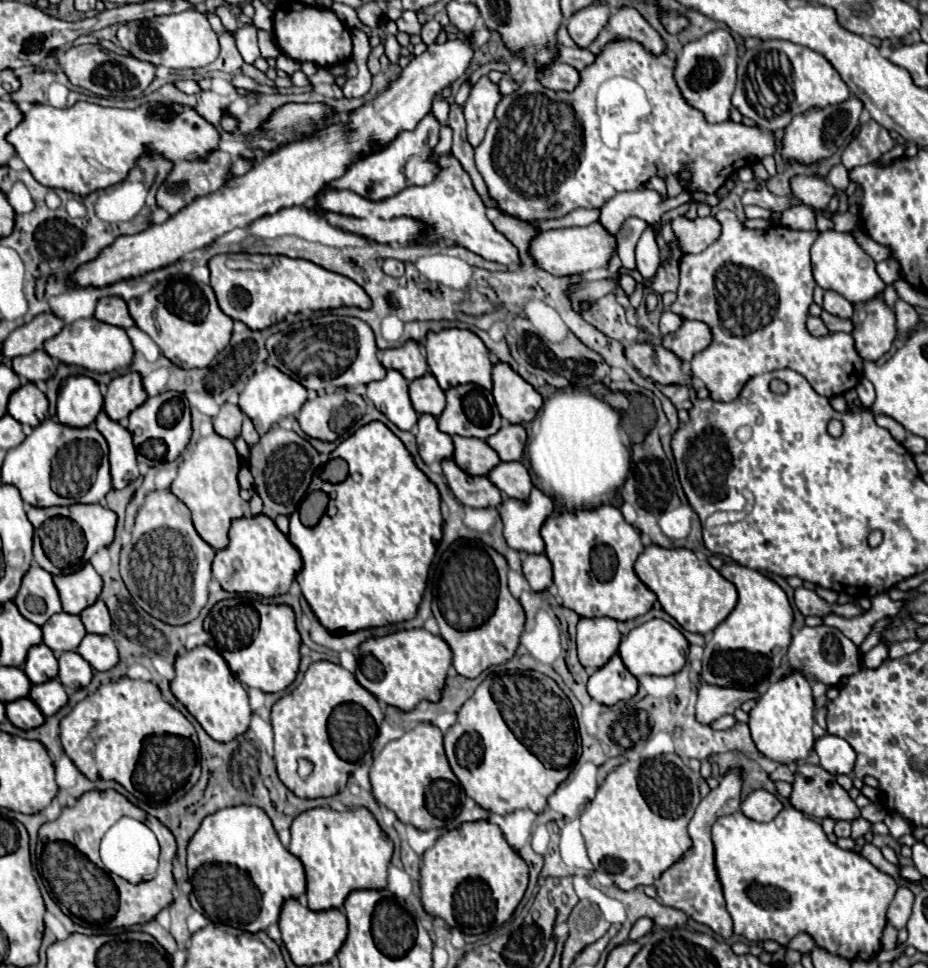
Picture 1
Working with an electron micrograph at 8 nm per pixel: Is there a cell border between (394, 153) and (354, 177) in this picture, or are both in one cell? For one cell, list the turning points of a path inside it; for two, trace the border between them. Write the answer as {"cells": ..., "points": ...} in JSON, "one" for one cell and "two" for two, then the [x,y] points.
{"cells":"one","points":[[370,160]]}

